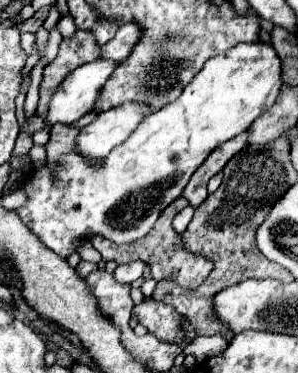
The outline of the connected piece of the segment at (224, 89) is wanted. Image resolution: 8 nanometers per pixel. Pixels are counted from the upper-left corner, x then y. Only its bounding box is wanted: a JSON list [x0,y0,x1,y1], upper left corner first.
[16,40,282,258]

